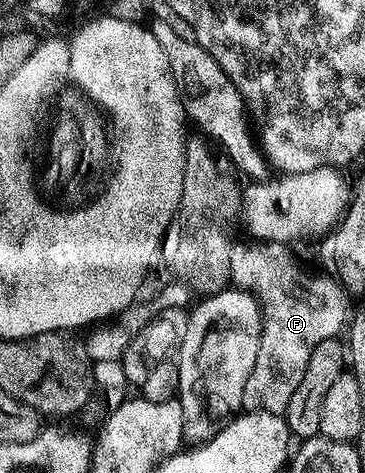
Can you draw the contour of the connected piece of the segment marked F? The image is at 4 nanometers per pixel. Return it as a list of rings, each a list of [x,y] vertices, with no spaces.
[[[250,242],[251,244],[232,243],[229,266],[231,267],[231,284],[234,287],[251,293],[259,301],[263,333],[259,335],[257,362],[253,362],[253,370],[249,374],[249,382],[245,382],[243,408],[252,412],[286,413],[289,398],[293,398],[293,390],[297,390],[297,382],[301,382],[301,374],[305,374],[305,366],[309,366],[309,354],[313,354],[313,346],[317,342],[336,339],[340,335],[343,323],[347,320],[348,297],[330,275],[302,276],[303,268],[299,260],[290,252],[283,242]]]

